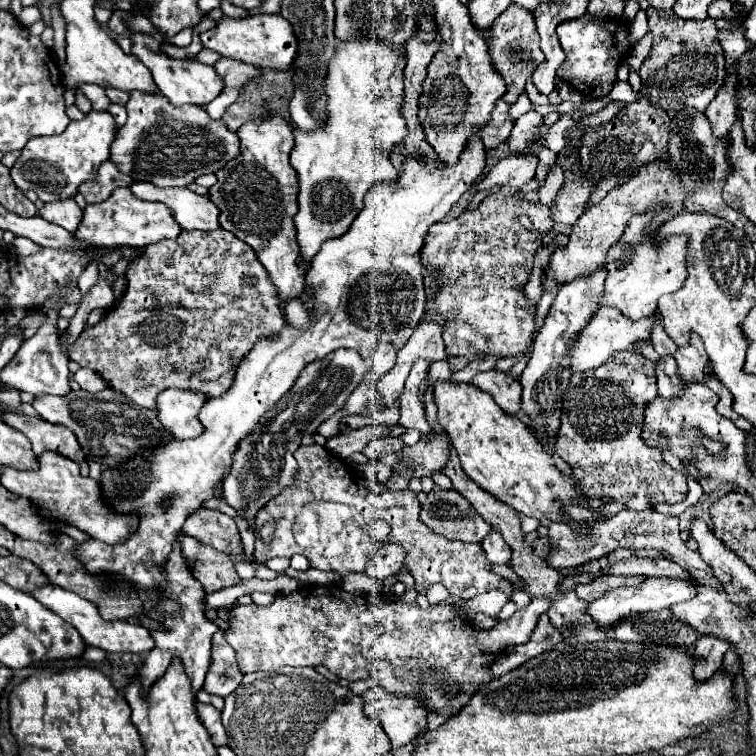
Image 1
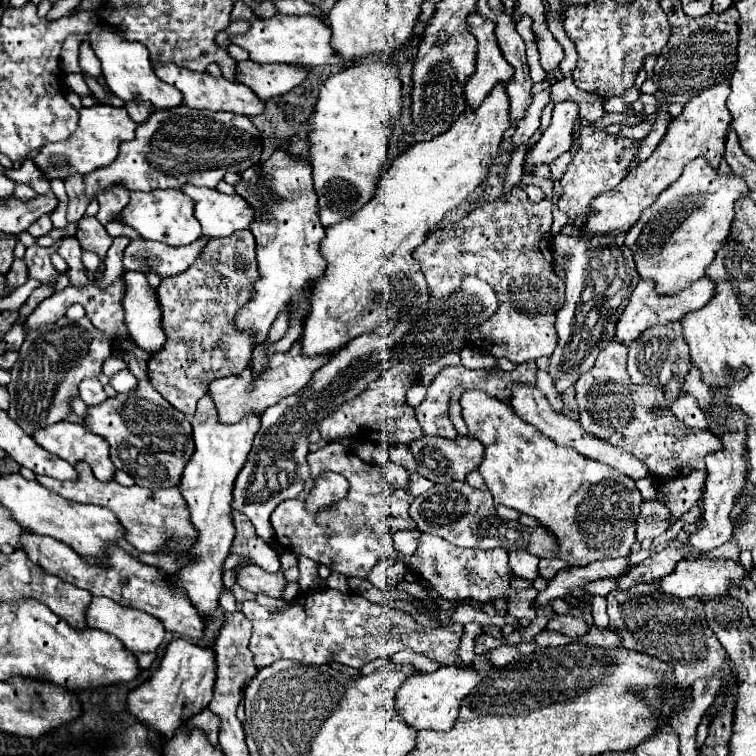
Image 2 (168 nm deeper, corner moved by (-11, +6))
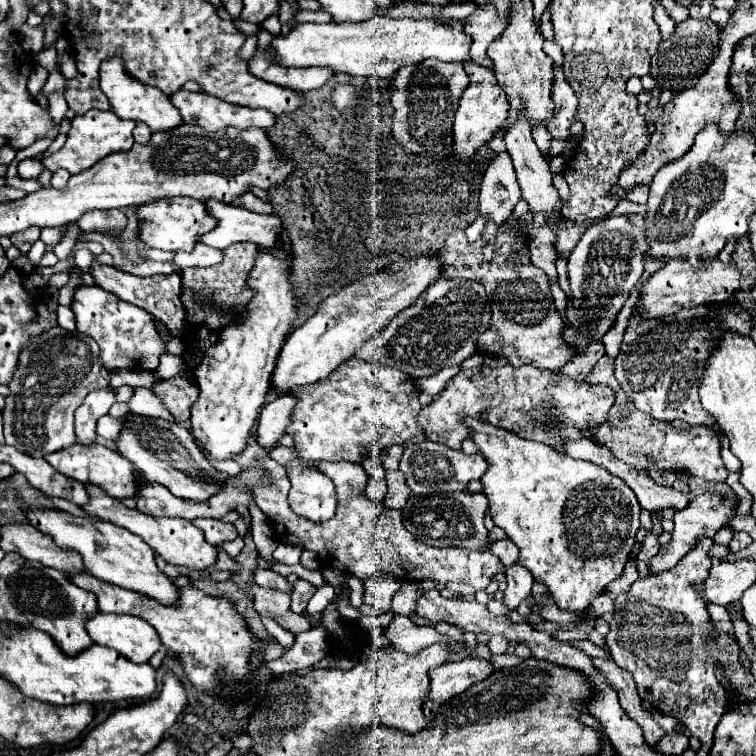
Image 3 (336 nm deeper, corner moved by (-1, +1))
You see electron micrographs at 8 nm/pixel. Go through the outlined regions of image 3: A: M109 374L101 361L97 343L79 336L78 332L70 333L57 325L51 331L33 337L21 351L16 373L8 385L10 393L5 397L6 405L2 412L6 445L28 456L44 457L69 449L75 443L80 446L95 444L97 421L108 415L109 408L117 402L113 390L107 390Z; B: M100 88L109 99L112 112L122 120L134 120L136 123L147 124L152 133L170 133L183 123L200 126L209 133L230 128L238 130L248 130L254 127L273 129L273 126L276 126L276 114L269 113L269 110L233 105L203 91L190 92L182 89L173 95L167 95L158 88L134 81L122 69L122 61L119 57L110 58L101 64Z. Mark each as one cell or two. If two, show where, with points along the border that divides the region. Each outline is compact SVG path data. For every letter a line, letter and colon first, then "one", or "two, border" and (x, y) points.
A: two, border (106, 388), (93, 390), (76, 408), (73, 415), (73, 431), (76, 442)
B: two, border (170, 95), (169, 99), (179, 112), (183, 122)

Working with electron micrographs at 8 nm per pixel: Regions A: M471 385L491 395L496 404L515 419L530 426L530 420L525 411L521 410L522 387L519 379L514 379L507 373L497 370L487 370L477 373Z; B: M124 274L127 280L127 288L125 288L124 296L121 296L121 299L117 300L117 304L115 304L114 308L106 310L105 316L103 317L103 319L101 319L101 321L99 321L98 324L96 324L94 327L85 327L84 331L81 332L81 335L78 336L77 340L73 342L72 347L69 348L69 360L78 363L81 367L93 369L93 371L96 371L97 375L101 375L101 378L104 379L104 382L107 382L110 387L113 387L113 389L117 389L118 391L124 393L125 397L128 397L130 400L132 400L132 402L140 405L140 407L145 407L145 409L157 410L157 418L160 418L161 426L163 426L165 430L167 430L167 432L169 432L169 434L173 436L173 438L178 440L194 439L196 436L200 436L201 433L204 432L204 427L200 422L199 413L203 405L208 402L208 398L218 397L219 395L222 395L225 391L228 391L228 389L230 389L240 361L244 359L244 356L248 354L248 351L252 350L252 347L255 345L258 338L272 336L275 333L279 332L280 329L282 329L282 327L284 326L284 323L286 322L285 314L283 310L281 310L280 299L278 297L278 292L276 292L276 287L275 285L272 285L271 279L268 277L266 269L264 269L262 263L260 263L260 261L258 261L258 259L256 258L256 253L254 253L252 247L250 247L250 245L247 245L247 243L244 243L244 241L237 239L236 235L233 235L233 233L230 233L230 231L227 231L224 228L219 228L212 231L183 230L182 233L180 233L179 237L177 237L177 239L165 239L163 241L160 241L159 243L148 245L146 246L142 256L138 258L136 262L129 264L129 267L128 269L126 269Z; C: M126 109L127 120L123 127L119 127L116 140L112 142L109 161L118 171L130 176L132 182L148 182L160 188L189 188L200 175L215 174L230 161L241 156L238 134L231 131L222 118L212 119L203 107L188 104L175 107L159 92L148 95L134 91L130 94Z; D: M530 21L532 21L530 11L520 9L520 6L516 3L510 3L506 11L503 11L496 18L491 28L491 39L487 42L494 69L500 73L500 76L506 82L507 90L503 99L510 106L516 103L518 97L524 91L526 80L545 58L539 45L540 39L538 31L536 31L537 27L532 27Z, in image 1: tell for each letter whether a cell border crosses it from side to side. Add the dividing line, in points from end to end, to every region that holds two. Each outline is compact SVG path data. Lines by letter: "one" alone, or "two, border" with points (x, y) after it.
A: one
B: two, border (208, 397), (203, 392), (197, 390), (170, 387), (166, 388), (156, 397), (157, 409)
C: one
D: one

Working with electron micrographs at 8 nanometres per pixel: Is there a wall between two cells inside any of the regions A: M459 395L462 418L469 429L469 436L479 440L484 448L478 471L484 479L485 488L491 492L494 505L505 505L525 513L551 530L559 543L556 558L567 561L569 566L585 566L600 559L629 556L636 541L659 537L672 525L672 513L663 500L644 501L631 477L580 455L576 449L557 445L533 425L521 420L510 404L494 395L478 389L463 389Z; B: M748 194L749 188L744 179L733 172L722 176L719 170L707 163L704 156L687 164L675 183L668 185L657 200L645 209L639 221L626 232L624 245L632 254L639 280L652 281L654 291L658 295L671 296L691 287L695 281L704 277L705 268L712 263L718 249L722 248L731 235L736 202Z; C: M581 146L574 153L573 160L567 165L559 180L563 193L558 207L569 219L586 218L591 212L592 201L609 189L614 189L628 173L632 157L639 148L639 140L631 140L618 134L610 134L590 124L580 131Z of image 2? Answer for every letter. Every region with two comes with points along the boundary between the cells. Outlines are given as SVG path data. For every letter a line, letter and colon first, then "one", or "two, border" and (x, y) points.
A: two, border (643, 500), (639, 505), (639, 512), (635, 518), (636, 540)
B: one
C: one

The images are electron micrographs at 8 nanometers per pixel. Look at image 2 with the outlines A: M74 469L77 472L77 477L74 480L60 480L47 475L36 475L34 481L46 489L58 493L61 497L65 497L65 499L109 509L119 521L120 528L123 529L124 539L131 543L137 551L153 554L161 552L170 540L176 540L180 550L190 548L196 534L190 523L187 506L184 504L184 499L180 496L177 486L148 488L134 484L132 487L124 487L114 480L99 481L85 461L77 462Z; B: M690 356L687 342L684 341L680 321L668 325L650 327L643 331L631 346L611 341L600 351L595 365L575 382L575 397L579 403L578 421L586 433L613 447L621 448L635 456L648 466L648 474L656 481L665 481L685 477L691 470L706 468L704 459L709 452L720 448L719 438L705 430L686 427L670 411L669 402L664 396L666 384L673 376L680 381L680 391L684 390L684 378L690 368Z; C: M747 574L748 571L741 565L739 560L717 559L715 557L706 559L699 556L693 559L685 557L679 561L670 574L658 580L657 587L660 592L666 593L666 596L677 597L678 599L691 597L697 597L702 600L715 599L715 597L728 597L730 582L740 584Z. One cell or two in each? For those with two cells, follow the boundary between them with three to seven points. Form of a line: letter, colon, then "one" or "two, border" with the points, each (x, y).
A: one
B: two, border (628, 346), (626, 369), (629, 378), (637, 384), (655, 384), (665, 389)
C: one

